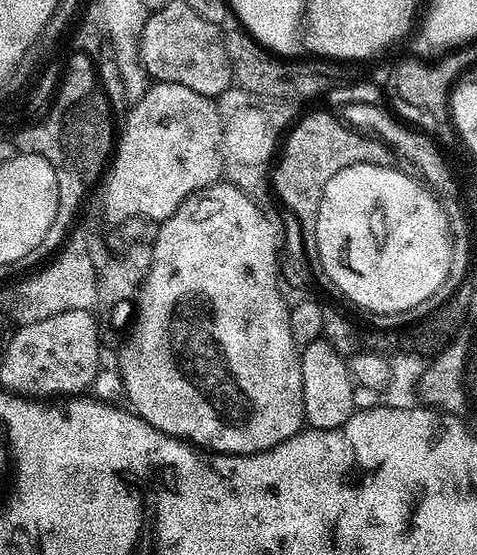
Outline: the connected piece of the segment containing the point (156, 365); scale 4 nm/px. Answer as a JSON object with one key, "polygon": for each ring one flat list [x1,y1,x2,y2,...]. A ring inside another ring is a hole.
{"polygon":[[221,181,215,186,207,186,205,190,201,190,198,194,191,194,188,199,180,205,178,212,174,212,174,216,170,216,165,222,159,223,156,234,156,242,151,243,153,252,153,262,150,264,149,272,144,278,144,283,138,291,138,301,140,300,140,311,136,314,136,323,132,326,132,331,129,332,128,338,123,339,122,345,119,347,119,373,122,384,124,385,124,398,127,405,131,407,136,415,142,420,146,420,154,428,158,428,162,432,166,432,172,438,178,438,182,442,188,443,190,446,195,446,204,452,214,454,257,454,258,452,266,452,270,448,274,448,278,444,282,444,286,440,290,440,290,436,299,434,305,429,306,423,304,420,304,401,302,400,302,368,300,367,300,350,296,345,296,341,290,336,290,320,288,319,289,309,285,306,282,296,279,292,280,282,276,278,276,246,278,239,274,237,272,230,269,229,268,223,262,217,262,209,259,205,255,206,251,202,249,195,238,187,233,186,231,182]]}

